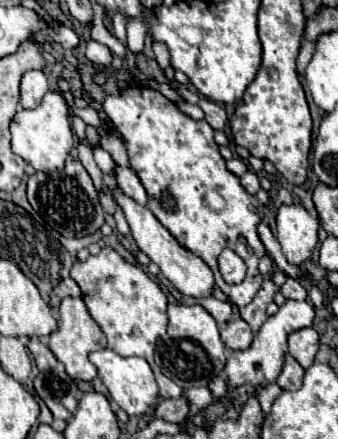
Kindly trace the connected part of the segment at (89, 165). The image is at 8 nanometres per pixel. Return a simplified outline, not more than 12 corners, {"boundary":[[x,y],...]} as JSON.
{"boundary":[[77,142],[79,160],[97,190],[105,190],[103,172],[93,160],[93,148]]}

